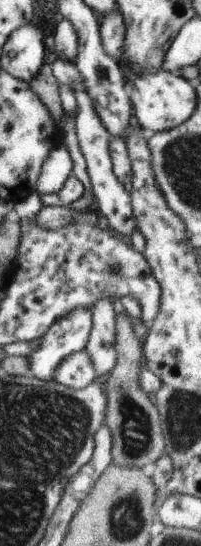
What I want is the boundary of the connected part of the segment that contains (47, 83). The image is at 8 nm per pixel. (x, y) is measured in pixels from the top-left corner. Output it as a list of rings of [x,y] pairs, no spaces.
[[[43,63],[39,74],[31,82],[28,82],[28,85],[33,89],[37,98],[45,103],[57,130],[59,130],[64,112],[60,99],[60,85],[52,73],[51,64]]]

